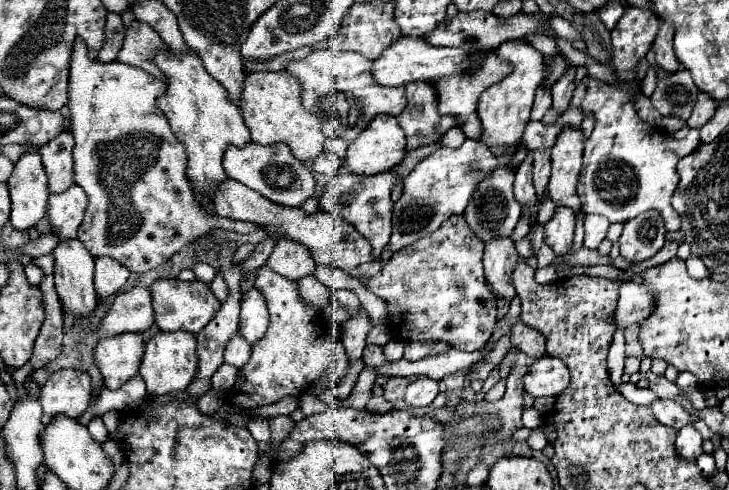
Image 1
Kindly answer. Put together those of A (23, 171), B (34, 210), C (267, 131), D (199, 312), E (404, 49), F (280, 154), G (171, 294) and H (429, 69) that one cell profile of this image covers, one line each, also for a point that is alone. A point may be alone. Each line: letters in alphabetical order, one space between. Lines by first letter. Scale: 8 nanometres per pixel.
A B
C
D G
E H
F

